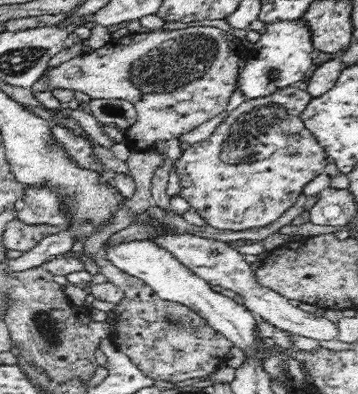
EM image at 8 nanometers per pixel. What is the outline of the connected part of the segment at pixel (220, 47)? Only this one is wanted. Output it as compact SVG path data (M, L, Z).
M191 26L162 32L130 33L111 39L91 53L81 54L57 67L46 69L31 90L71 89L83 91L90 99L124 99L135 106L137 121L124 131L127 147L133 151L155 151L157 143L177 139L225 111L229 97L238 88L239 60L246 48L235 35L212 26Z

